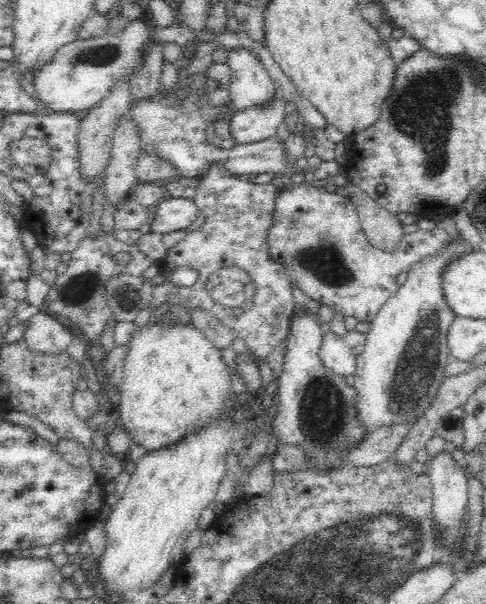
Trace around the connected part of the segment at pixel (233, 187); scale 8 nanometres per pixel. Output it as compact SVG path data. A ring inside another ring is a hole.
M210 164L200 177L190 181L195 187L193 202L198 206L199 212L204 213L204 222L196 230L189 231L183 240L180 240L162 259L163 271L167 265L177 265L178 268L192 268L198 273L198 281L190 287L178 287L172 281L157 282L154 284L152 307L158 308L165 301L182 303L188 311L190 309L204 309L210 311L220 322L222 328L234 331L234 334L246 343L246 347L255 360L262 360L268 363L268 356L272 354L280 344L283 343L289 332L289 323L295 313L293 301L292 283L286 275L286 268L282 263L274 261L269 252L267 235L274 219L274 198L278 191L270 182L256 184L250 182L250 177L241 177L238 174L228 172L222 164ZM236 266L246 270L255 283L255 295L240 308L222 308L206 294L206 284L209 275L221 267Z

